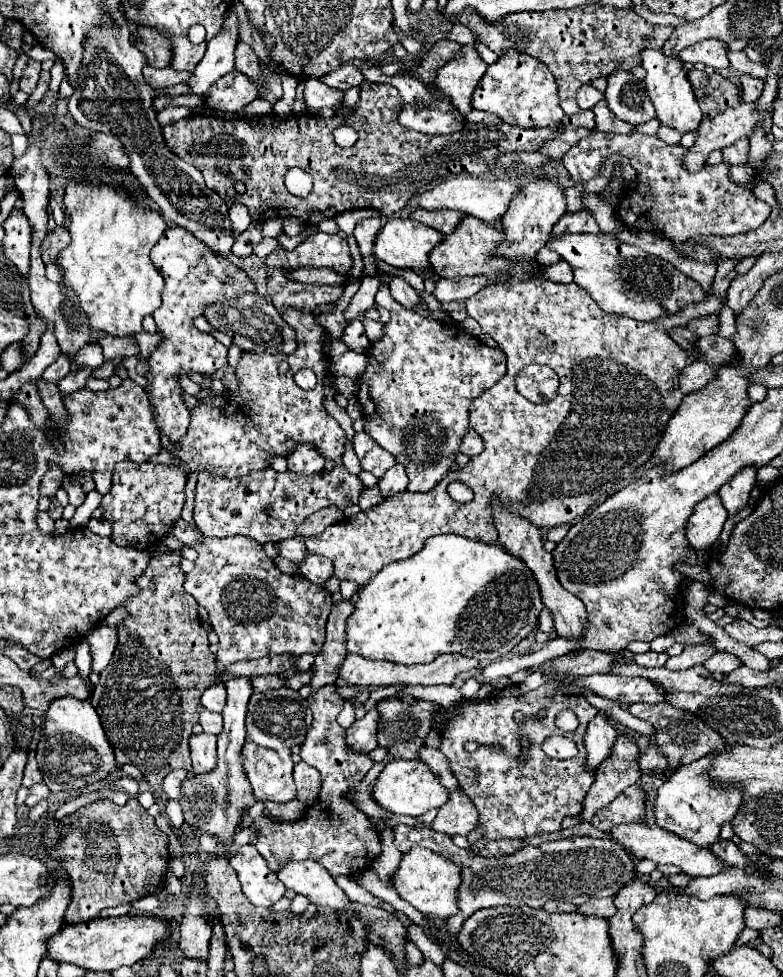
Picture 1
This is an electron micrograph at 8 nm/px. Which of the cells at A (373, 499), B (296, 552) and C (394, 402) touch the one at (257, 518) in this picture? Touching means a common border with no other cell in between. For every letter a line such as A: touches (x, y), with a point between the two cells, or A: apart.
A: touches (360, 495)
B: touches (286, 539)
C: apart

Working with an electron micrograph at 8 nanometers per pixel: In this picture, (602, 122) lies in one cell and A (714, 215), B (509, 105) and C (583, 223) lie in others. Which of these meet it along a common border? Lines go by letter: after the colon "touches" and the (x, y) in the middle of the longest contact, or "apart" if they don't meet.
A: touches (613, 132)
B: apart
C: apart

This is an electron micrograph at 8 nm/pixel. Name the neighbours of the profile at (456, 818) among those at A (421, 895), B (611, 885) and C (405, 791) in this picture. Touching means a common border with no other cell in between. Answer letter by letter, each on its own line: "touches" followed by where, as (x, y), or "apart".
A: apart
B: touches (440, 832)
C: touches (445, 800)

